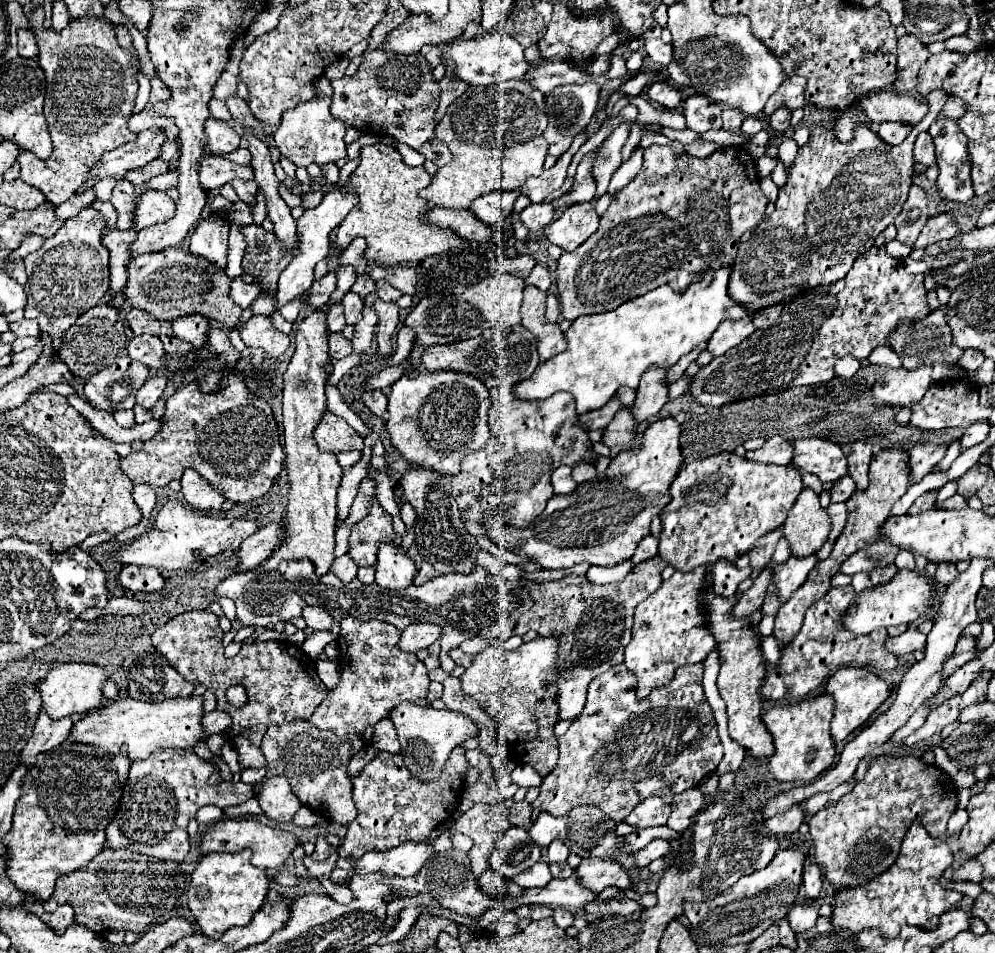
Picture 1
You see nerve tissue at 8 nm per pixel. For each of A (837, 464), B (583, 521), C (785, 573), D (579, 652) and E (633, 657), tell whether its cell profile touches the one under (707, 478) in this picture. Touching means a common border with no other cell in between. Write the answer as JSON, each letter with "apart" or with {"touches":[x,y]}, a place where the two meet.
{"A":{"touches":[795,469]},"B":{"touches":[668,489]},"C":"apart","D":{"touches":[663,560]},"E":{"touches":[692,569]}}

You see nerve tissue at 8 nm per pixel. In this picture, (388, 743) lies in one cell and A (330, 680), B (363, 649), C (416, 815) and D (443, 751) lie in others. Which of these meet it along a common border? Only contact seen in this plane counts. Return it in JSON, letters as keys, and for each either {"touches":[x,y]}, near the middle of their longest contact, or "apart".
{"A":"apart","B":{"touches":[374,727]},"C":{"touches":[389,752]},"D":{"touches":[396,733]}}

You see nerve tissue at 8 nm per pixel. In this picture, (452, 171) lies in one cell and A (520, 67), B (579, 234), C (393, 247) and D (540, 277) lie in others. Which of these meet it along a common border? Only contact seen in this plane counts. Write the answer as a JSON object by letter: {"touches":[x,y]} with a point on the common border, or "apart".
{"A":{"touches":[489,85]},"B":"apart","C":{"touches":[423,188]},"D":"apart"}

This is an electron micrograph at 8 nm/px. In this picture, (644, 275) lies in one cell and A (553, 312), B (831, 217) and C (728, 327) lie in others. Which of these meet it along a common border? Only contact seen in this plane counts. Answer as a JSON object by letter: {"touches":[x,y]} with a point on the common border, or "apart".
{"A":{"touches":[559,304]},"B":{"touches":[736,255]},"C":"apart"}

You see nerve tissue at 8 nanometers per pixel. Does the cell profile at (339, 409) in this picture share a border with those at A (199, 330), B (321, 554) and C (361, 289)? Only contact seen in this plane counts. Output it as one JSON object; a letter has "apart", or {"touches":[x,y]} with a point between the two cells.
{"A":"apart","B":{"touches":[324,395]},"C":"apart"}

